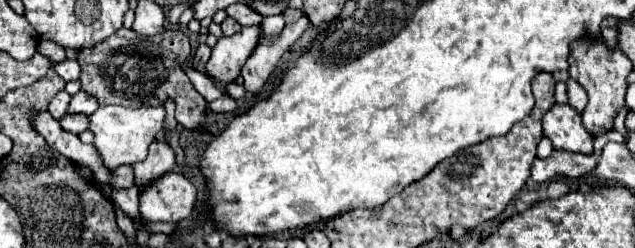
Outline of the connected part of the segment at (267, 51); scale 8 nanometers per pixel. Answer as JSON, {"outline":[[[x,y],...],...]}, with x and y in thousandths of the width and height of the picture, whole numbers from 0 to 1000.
{"outline":[[[476,65],[469,89],[450,97],[450,121],[444,121],[431,153],[422,153],[416,129],[409,129],[409,161],[381,274],[384,355],[391,371],[403,379],[416,347],[416,331],[428,298],[431,266],[444,234],[444,218],[457,194],[460,169],[466,169],[476,145],[476,129],[482,121],[485,97],[488,97],[488,81],[482,81],[482,65]]]}

